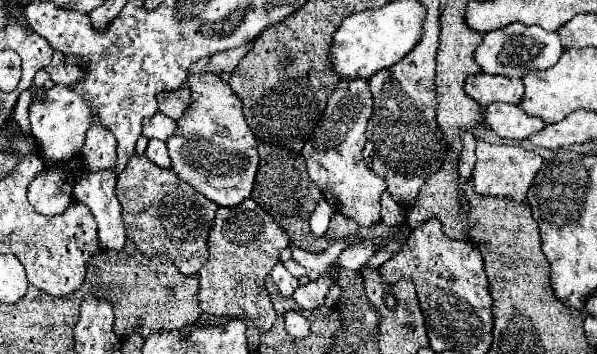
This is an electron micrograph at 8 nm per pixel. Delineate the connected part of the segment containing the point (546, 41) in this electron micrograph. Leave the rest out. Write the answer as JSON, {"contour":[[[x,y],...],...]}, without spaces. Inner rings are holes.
{"contour":[[[511,23],[499,31],[489,31],[483,37],[483,43],[475,53],[475,59],[481,65],[483,73],[521,79],[523,75],[527,75],[527,71],[543,71],[553,67],[559,61],[559,55],[563,55],[559,33],[547,33],[543,27],[537,25],[527,27],[521,23]]]}

